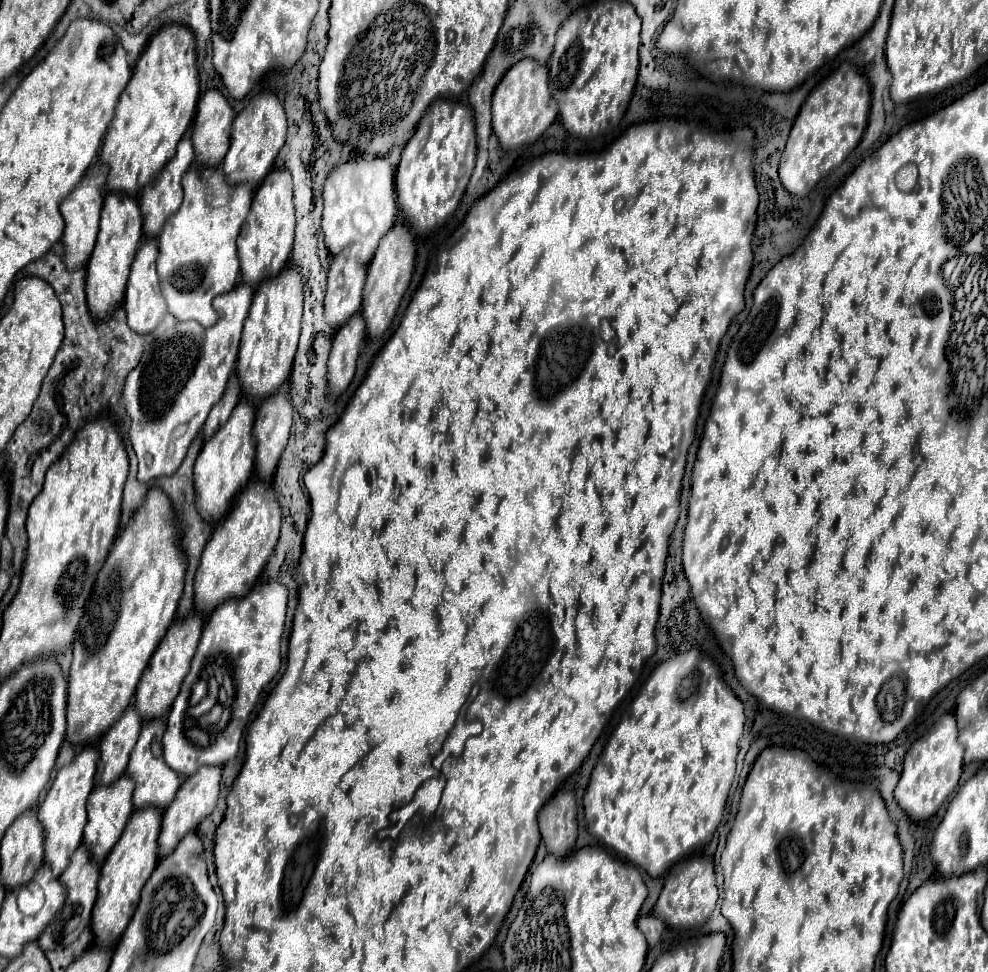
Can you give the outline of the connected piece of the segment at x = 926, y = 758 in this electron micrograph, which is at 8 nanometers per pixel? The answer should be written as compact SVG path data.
M944 714L906 752L904 770L894 790L894 800L906 812L906 816L910 816L912 820L928 820L938 812L944 800L958 786L958 780L962 774L962 756L964 756L964 748L958 742L958 726L954 720L954 714Z

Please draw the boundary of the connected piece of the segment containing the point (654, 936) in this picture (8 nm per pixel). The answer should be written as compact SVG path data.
M652 914L640 916L640 918L638 918L638 928L640 928L640 932L646 936L650 948L654 948L656 944L660 944L660 938L662 938L662 932L664 932L664 922L662 922L662 920L658 920L658 918L652 916Z

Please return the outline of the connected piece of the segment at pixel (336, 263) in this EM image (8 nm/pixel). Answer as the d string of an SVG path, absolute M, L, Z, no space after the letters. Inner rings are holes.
M332 258L324 302L326 322L338 330L360 310L366 268L356 258Z

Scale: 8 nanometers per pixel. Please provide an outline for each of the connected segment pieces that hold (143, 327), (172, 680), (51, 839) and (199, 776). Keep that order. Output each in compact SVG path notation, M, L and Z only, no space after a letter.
M156 240L142 242L142 246L134 258L130 278L128 278L124 310L128 314L128 326L138 334L150 334L162 322L162 318L168 314L168 306L160 292L160 282L158 282L158 274L156 274L156 258L158 258L158 242Z
M198 614L188 616L186 620L182 620L176 626L168 628L166 636L162 638L162 642L158 644L154 656L150 658L148 670L142 674L142 678L138 682L134 706L136 706L136 710L138 710L138 714L142 716L144 722L166 716L170 712L170 706L172 706L174 698L180 692L182 680L186 678L186 672L190 670L190 662L192 662L192 656L196 652L200 634L202 634L202 616L198 616Z
M82 750L68 766L60 768L56 774L44 802L38 810L38 820L44 828L44 862L52 868L58 878L70 864L70 856L82 842L82 832L86 826L86 800L94 788L94 774L98 766L98 750Z
M202 766L194 776L186 778L180 790L176 792L176 798L170 802L170 806L164 810L162 816L162 832L158 838L158 854L160 858L166 858L186 836L188 832L196 830L198 824L212 814L218 802L218 792L220 792L220 778L222 778L222 768L220 766Z

